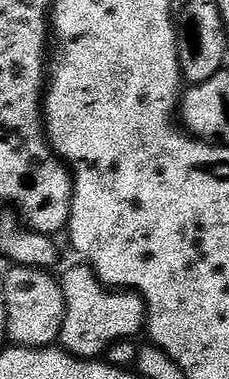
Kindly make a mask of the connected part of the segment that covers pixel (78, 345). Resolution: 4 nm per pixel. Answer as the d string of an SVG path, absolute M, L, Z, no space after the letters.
M76 264L59 277L65 300L65 318L59 345L72 357L101 359L117 341L140 338L140 333L142 336L147 325L145 301L138 293L104 285L88 265Z

